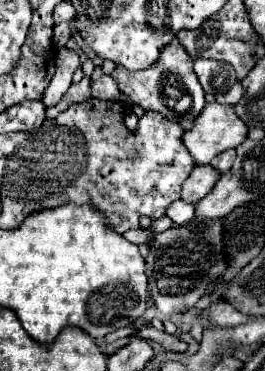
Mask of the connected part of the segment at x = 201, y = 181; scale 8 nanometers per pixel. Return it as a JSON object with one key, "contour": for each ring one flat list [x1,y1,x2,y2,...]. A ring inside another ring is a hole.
{"contour":[[197,165,181,187,181,199,185,203,195,205,213,189,217,179,219,179,219,173,211,165]]}

